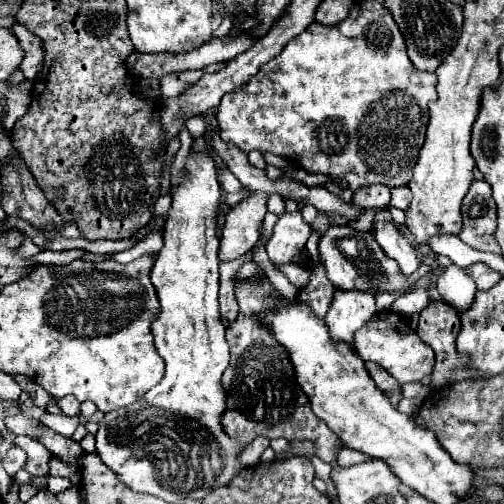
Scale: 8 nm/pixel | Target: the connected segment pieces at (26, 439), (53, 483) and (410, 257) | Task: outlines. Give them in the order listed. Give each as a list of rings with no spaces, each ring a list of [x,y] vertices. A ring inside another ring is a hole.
[[[16,436],[14,446],[20,446],[28,454],[28,460],[24,464],[24,470],[28,474],[32,474],[32,476],[46,476],[48,474],[52,452],[46,450],[44,446],[40,446],[38,440],[34,440],[30,436]]]
[[[48,476],[48,490],[52,494],[58,494],[58,492],[70,488],[70,486],[72,486],[72,480],[70,478],[54,478],[54,476]]]
[[[374,220],[372,222],[372,232],[376,242],[382,246],[382,250],[394,258],[400,264],[400,270],[404,276],[414,276],[420,268],[420,256],[416,248],[406,240],[404,232],[396,228],[394,222],[386,220]]]

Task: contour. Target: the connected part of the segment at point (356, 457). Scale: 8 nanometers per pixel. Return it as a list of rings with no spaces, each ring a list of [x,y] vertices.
[[[342,450],[338,454],[338,466],[352,466],[356,462],[364,462],[368,456],[360,454],[360,452],[352,452],[352,450]]]

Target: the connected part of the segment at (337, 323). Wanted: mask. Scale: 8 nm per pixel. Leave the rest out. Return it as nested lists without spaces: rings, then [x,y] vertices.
[[[336,290],[330,310],[326,314],[326,326],[336,342],[344,342],[354,350],[354,334],[362,324],[374,316],[374,296],[364,292]]]

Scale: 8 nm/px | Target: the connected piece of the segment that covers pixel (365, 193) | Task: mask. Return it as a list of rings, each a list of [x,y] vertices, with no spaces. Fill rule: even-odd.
[[[368,184],[366,188],[360,188],[352,202],[364,210],[372,208],[384,208],[390,204],[390,188],[384,184]]]

